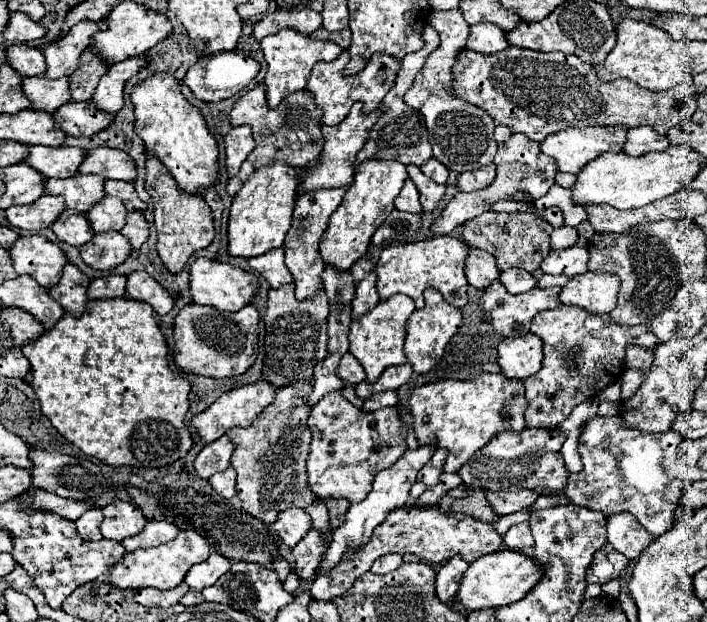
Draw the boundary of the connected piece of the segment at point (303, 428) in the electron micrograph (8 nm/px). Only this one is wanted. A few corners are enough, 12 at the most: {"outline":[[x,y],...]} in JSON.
{"outline":[[311,386],[227,432],[241,508],[265,524],[315,500]]}

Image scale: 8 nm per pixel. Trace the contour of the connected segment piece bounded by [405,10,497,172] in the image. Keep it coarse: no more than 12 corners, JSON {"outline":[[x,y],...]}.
{"outline":[[461,10],[431,12],[441,44],[405,94],[449,170],[491,164],[493,120],[453,96]]}

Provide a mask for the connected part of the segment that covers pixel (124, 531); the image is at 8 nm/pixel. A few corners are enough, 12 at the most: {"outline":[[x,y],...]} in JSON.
{"outline":[[125,500],[103,508],[101,534],[109,540],[135,536],[147,524]]}

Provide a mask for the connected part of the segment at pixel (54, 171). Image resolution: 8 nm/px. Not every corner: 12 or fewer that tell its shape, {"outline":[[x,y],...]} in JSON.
{"outline":[[29,146],[25,162],[45,178],[69,178],[81,148]]}

